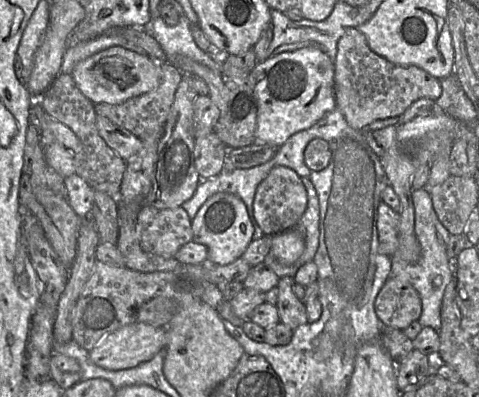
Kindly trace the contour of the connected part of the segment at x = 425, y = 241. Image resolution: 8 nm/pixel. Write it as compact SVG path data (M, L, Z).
M426 189L412 192L415 213L415 234L420 243L422 254L417 263L409 263L399 257L391 257L390 276L407 279L418 291L422 301L422 313L418 321L422 327L432 327L437 333L441 330L441 307L444 291L454 277L447 247L451 234L443 226L433 208L431 195Z

